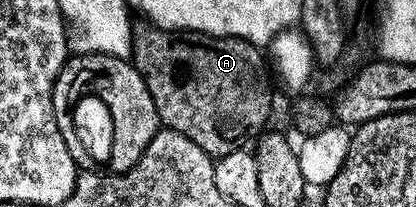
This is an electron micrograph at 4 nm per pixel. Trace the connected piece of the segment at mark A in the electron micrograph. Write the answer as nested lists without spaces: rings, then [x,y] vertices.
[[[139,21],[134,24],[131,32],[129,59],[147,80],[147,88],[153,97],[160,124],[168,131],[189,137],[193,145],[201,145],[205,154],[218,157],[244,150],[268,126],[266,123],[271,115],[273,75],[265,62],[264,52],[262,55],[259,51],[262,50],[256,44],[244,39],[200,35],[193,31],[167,31],[153,23]]]

